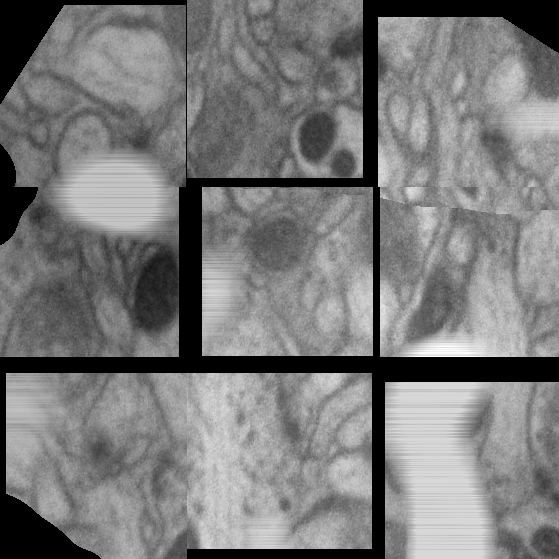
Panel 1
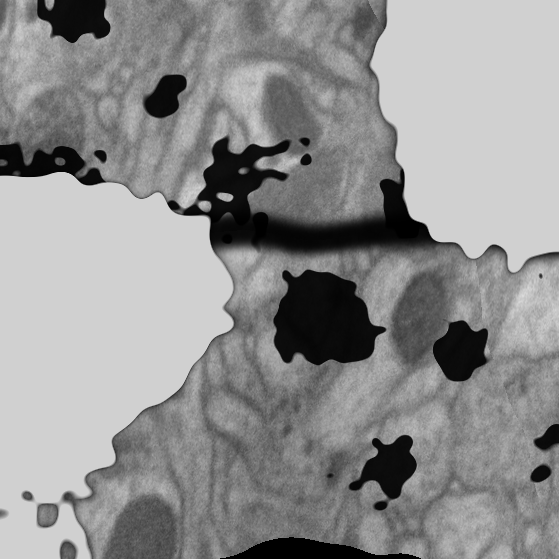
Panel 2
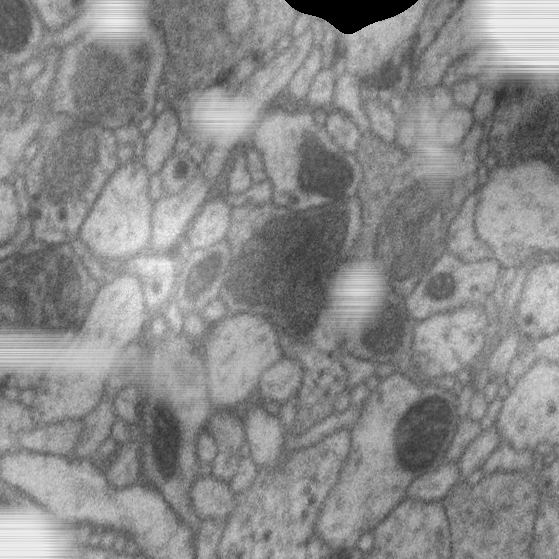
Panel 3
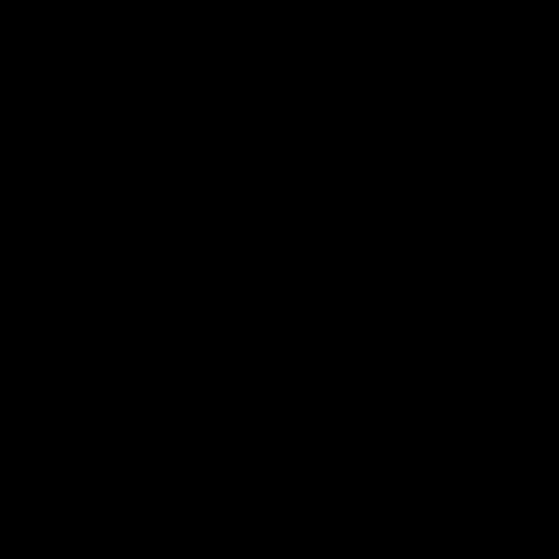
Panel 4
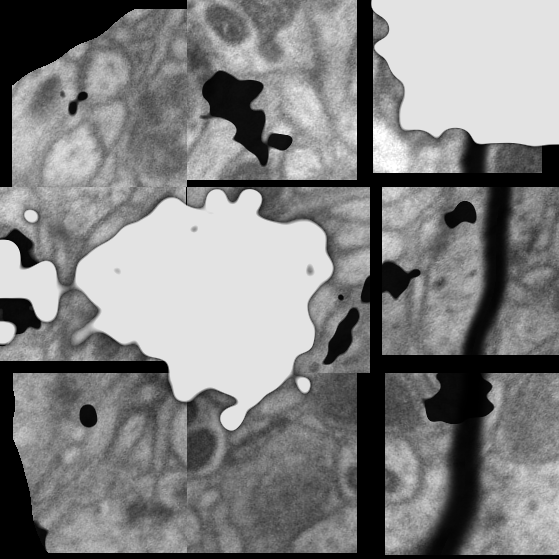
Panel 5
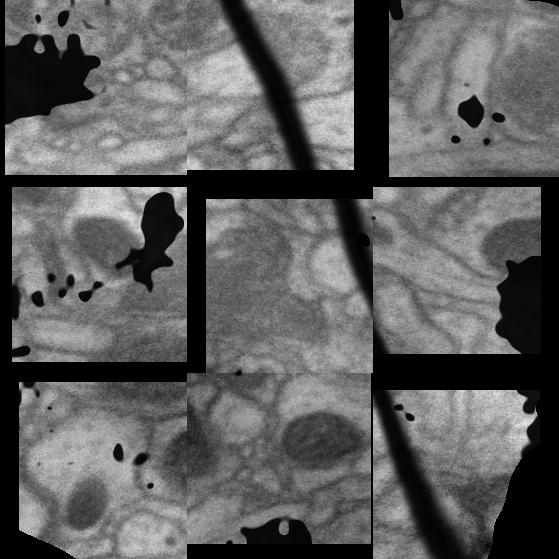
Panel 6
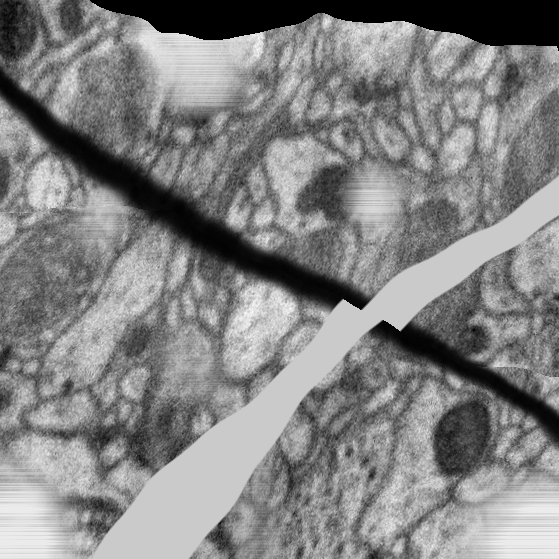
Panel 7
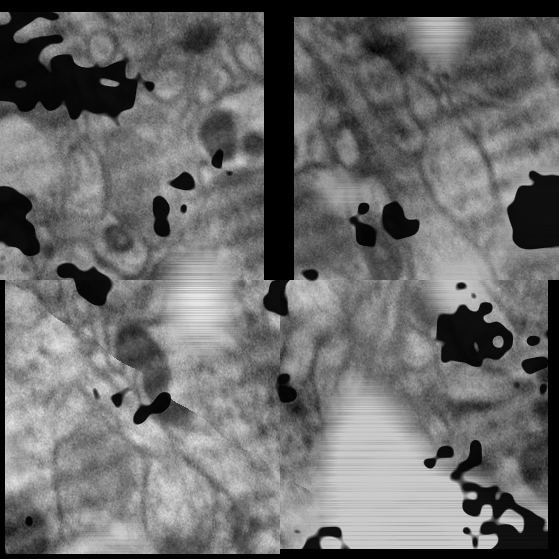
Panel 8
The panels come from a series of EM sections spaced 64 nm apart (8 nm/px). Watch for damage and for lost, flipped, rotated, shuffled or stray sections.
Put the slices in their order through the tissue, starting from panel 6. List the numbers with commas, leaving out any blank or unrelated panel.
6, 2, 3, 7, 8, 1, 5

